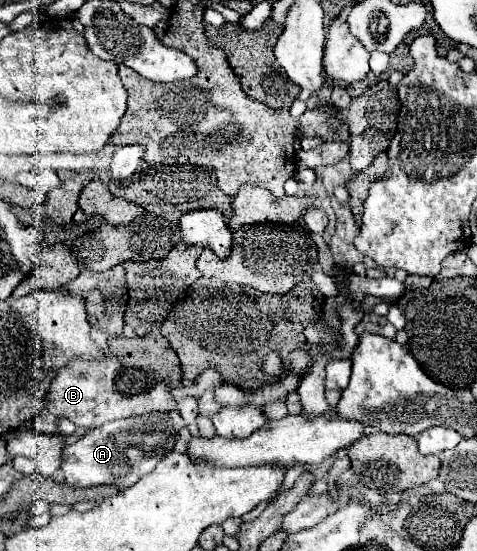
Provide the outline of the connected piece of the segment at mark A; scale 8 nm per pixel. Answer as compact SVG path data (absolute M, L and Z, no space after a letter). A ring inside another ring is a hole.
M178 410L148 412L142 416L102 424L100 428L88 430L78 442L62 448L62 478L66 484L82 488L98 484L116 484L118 488L128 488L174 450L182 428L186 428L186 422Z

